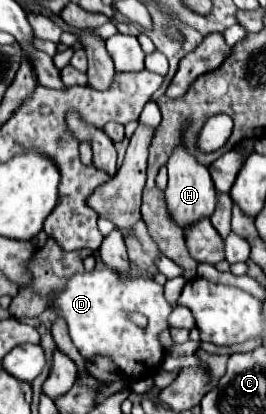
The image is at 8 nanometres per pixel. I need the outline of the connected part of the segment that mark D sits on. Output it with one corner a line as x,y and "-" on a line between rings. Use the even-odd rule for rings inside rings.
102,267
102,269
94,269
90,273
80,273
80,275
74,275
66,289
54,299
52,307
66,319
68,323
68,329
70,329
70,337
74,341
74,345
78,347
78,351
82,353
82,357
92,357
92,355
110,355
118,367
120,367
120,373
124,373
126,377
130,379
136,379
136,377
146,377
150,373
154,373
160,363
162,363
162,357
164,357
164,351
162,351
162,345
158,341
158,333
162,329
168,329
168,315
172,313
172,307
170,303
164,299
164,287
158,285
156,281
152,279
146,279
146,277
128,277
128,279
122,279
118,273
114,273
112,269
108,267
-
128,313
142,313
148,317
148,325
146,329
140,329
138,325
134,325
126,315

